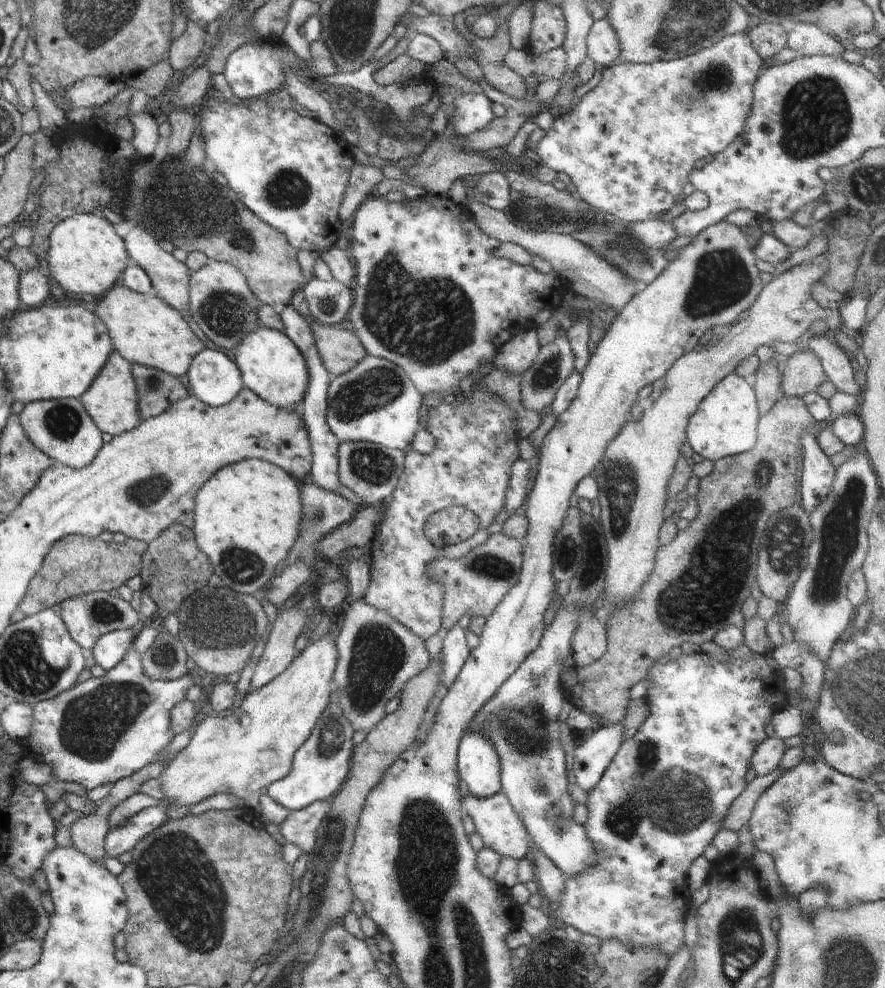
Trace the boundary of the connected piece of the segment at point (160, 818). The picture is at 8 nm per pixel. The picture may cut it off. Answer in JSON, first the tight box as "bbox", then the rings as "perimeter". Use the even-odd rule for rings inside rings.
{"bbox":[104,804,166,858],"perimeter":[[[166,804],[142,809],[135,817],[115,827],[109,827],[104,838],[106,856],[118,858],[120,854],[131,851],[137,844],[158,828],[166,820]]]}

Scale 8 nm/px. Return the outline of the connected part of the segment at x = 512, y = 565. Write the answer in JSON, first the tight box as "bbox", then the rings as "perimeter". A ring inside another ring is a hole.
{"bbox":[426,533,523,631],"perimeter":[[[502,533],[490,535],[480,546],[473,548],[465,557],[446,559],[441,557],[426,567],[431,577],[444,585],[443,623],[449,631],[464,614],[483,616],[487,619],[506,593],[516,584],[523,562],[523,544]]]}

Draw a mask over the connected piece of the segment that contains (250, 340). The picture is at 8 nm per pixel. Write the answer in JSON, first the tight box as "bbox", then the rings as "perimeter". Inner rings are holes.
{"bbox":[234,327,309,411],"perimeter":[[[258,327],[235,348],[234,362],[243,384],[266,402],[289,411],[299,410],[309,385],[309,368],[298,347],[283,332]]]}

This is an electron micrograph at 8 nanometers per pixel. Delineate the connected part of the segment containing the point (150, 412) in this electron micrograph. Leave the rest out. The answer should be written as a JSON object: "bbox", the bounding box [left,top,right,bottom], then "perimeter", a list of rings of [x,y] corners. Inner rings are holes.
{"bbox":[132,363,190,420],"perimeter":[[[132,363],[141,420],[161,415],[171,404],[190,396],[179,377],[157,368]]]}

